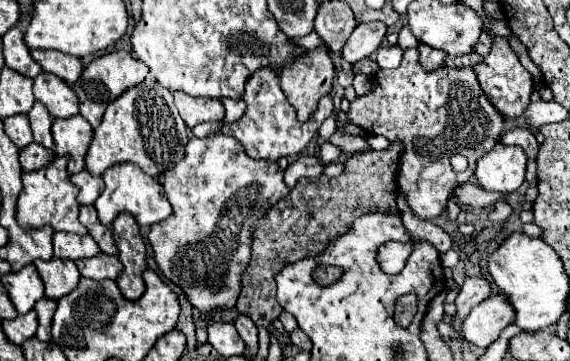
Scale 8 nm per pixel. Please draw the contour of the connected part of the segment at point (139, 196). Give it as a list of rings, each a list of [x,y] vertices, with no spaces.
[[[118,163],[118,165],[112,165],[102,177],[104,177],[106,189],[96,199],[94,207],[98,211],[100,221],[106,227],[110,227],[112,221],[118,217],[118,213],[124,213],[124,211],[128,211],[130,215],[134,215],[140,225],[154,225],[158,221],[164,221],[170,215],[172,209],[170,209],[170,203],[168,203],[168,199],[164,195],[162,185],[154,177],[146,175],[138,165]]]

